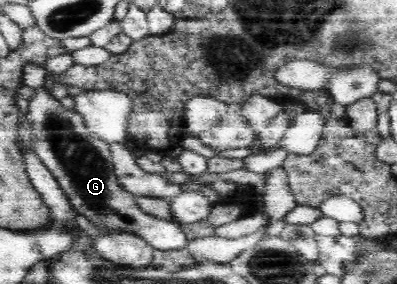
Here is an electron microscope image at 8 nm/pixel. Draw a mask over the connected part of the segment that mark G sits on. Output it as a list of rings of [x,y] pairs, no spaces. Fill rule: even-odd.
[[[41,87],[35,89],[28,103],[26,119],[34,132],[34,152],[56,177],[76,211],[85,215],[93,225],[99,225],[101,235],[122,229],[145,238],[155,250],[186,247],[189,239],[181,225],[145,213],[136,204],[136,195],[118,185],[110,144],[89,131],[77,110],[66,108],[53,94]]]

